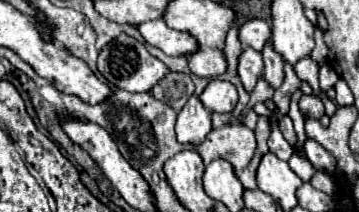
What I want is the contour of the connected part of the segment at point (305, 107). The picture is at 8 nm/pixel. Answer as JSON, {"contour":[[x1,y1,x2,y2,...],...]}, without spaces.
{"contour":[[314,94,310,96,302,96,300,98,300,112,306,116,306,118,314,118,314,120,320,120,324,116,324,104,320,98,316,98]]}

